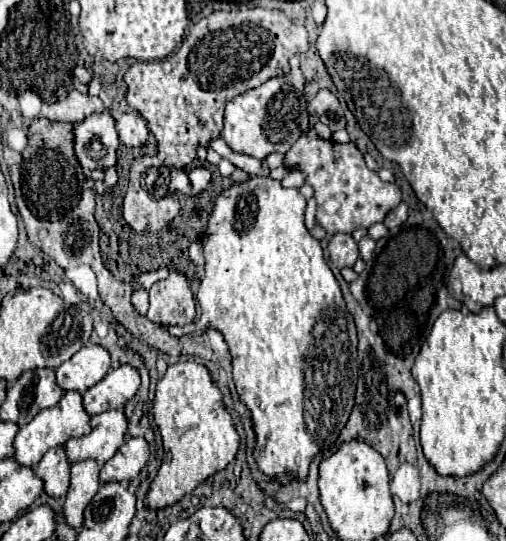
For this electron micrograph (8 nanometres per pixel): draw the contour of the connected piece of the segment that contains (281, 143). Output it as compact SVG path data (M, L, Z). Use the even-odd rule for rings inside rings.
M294 55L290 59L290 73L268 79L256 89L236 95L226 103L224 111L224 131L222 137L234 153L252 155L258 159L270 153L286 153L294 141L308 131L308 109L304 99L306 79L300 69L300 61Z

